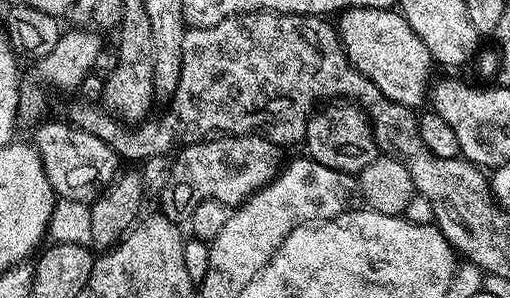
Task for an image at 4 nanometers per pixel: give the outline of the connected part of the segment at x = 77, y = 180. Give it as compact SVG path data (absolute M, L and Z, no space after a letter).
M53 120L50 124L41 122L36 125L37 133L31 137L43 162L43 170L51 182L54 193L63 200L84 200L92 202L97 199L99 190L104 190L119 175L119 157L107 142L95 138L95 134L74 128L68 123Z

